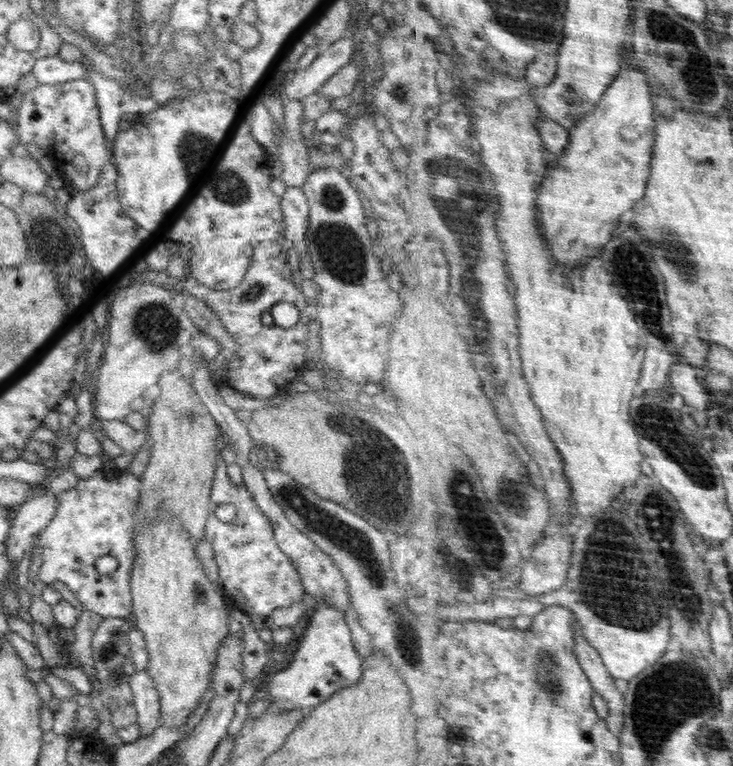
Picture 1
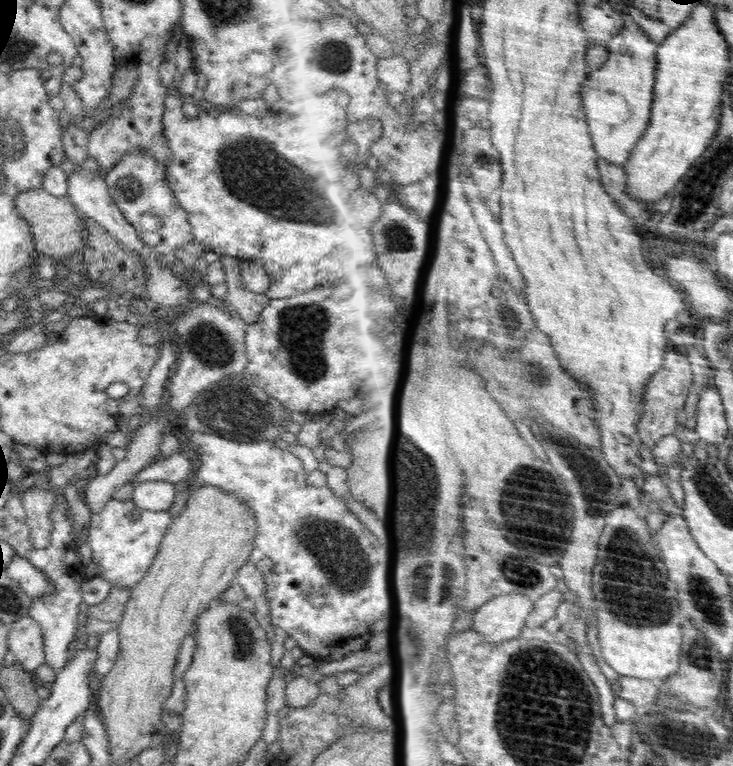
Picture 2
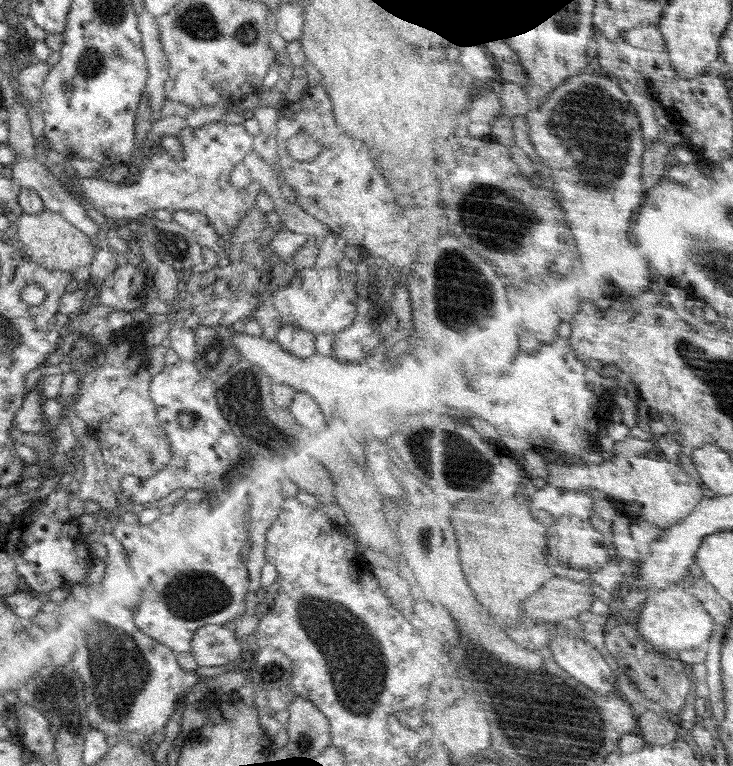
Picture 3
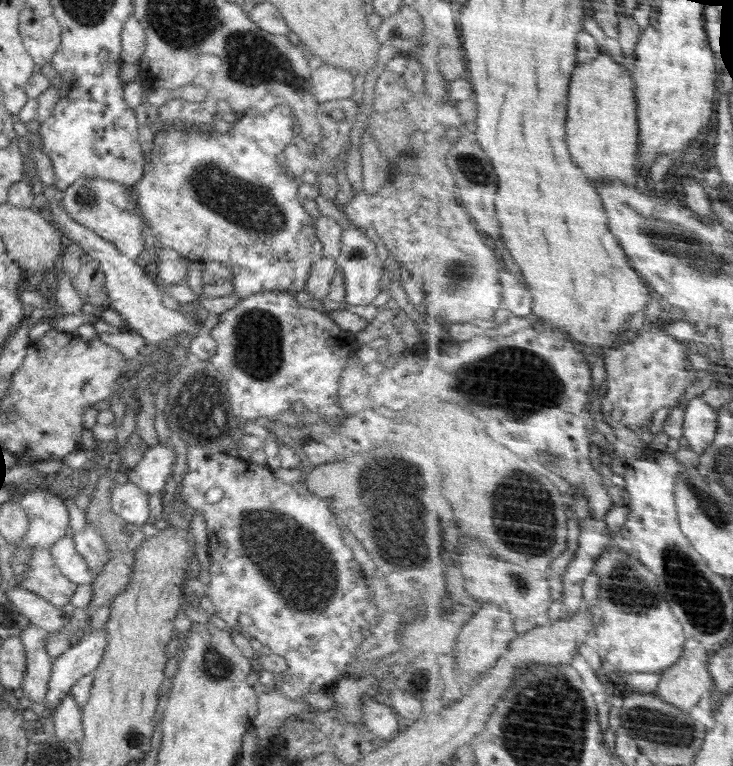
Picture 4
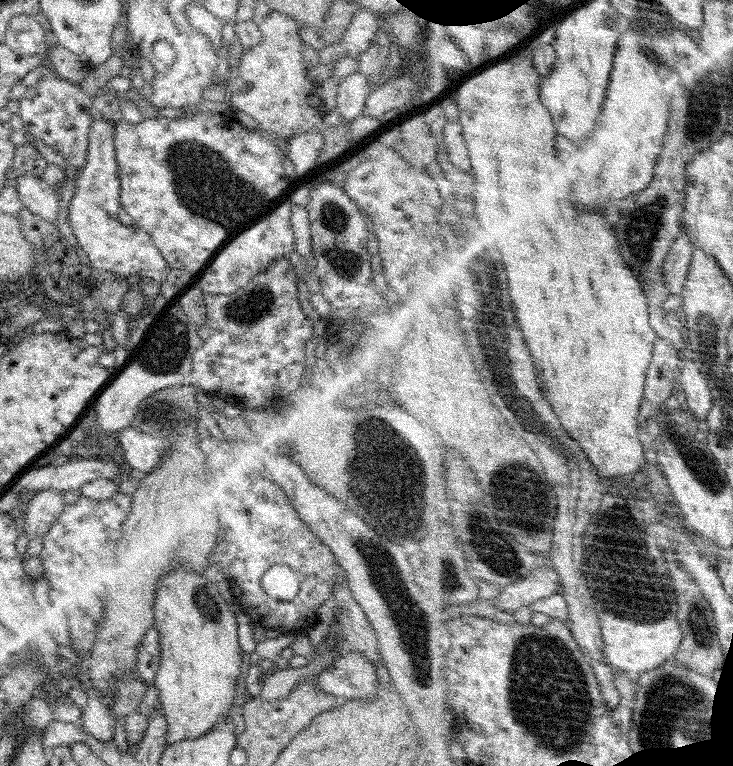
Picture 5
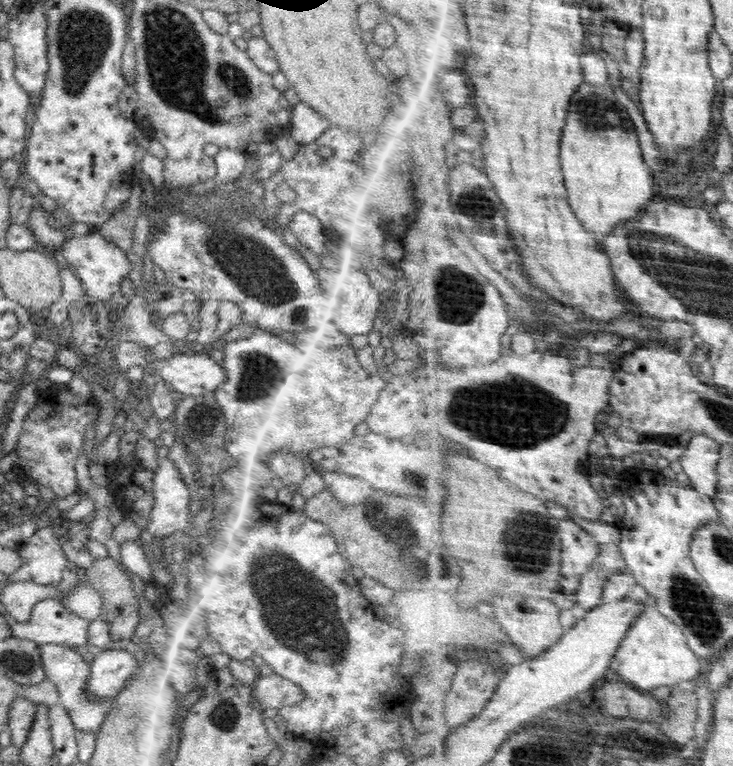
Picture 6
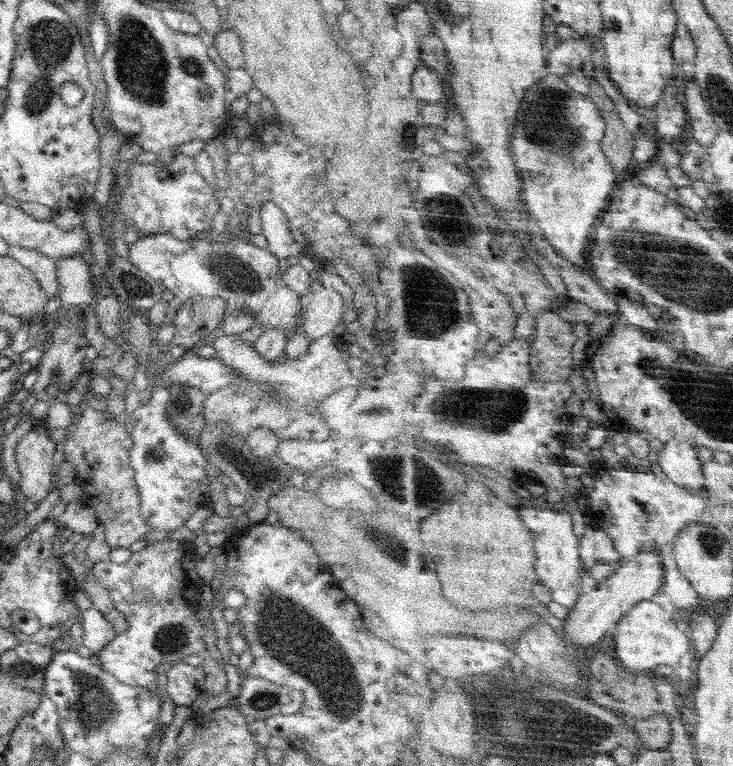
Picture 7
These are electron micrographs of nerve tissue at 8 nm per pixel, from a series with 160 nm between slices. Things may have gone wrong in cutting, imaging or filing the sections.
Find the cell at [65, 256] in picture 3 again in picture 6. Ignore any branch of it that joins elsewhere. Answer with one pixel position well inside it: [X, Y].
[33, 278]

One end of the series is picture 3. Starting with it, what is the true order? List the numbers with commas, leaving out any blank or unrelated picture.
3, 7, 6, 4, 2, 5, 1

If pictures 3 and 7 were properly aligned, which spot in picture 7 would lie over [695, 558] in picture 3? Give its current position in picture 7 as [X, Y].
[672, 567]

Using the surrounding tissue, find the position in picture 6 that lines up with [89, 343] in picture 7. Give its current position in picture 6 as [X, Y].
[116, 341]

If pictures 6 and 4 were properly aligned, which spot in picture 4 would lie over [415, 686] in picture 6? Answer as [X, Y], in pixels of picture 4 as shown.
[411, 661]

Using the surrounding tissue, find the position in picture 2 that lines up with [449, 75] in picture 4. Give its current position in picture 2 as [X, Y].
[468, 71]

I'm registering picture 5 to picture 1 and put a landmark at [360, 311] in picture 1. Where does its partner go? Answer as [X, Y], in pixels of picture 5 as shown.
[359, 318]

